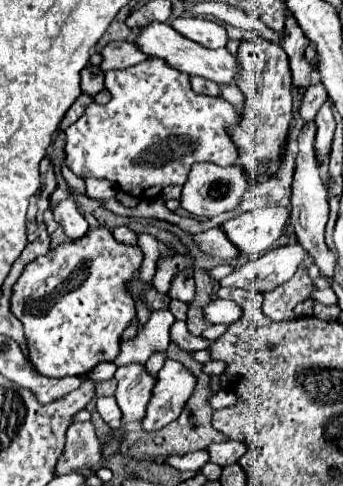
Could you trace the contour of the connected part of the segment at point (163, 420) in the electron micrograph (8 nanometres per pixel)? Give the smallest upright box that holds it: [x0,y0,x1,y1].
[141,358,195,432]

